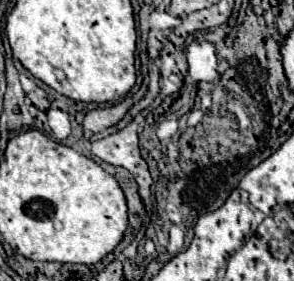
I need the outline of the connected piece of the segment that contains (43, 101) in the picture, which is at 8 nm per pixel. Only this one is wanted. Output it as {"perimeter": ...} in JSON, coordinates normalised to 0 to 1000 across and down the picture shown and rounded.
{"perimeter":[[[139,310],[112,317],[105,331],[92,331],[92,345],[99,345],[99,359],[105,359],[126,388],[139,388],[139,395],[160,395],[160,388],[167,388],[167,352],[160,352],[160,331],[153,331]]]}

